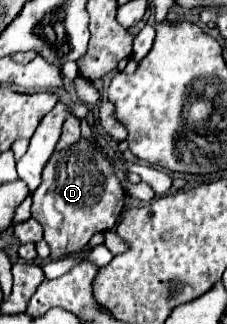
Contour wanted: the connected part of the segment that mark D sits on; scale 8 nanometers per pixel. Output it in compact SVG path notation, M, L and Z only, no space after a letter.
M79 140L71 148L53 152L43 168L43 182L33 194L31 216L43 226L51 260L81 252L93 234L111 230L125 206L125 192L109 160L89 140Z

